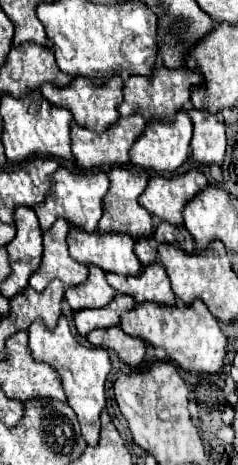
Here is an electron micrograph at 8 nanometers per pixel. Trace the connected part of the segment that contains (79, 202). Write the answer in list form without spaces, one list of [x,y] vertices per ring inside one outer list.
[[[60,168],[54,174],[54,188],[50,190],[50,198],[44,200],[44,204],[38,204],[34,208],[38,220],[40,220],[40,228],[42,232],[50,230],[52,224],[58,218],[64,218],[70,226],[80,228],[88,234],[98,230],[98,220],[102,218],[102,200],[106,196],[110,188],[110,180],[106,176],[106,172],[98,172],[98,174],[72,174],[66,168]]]

